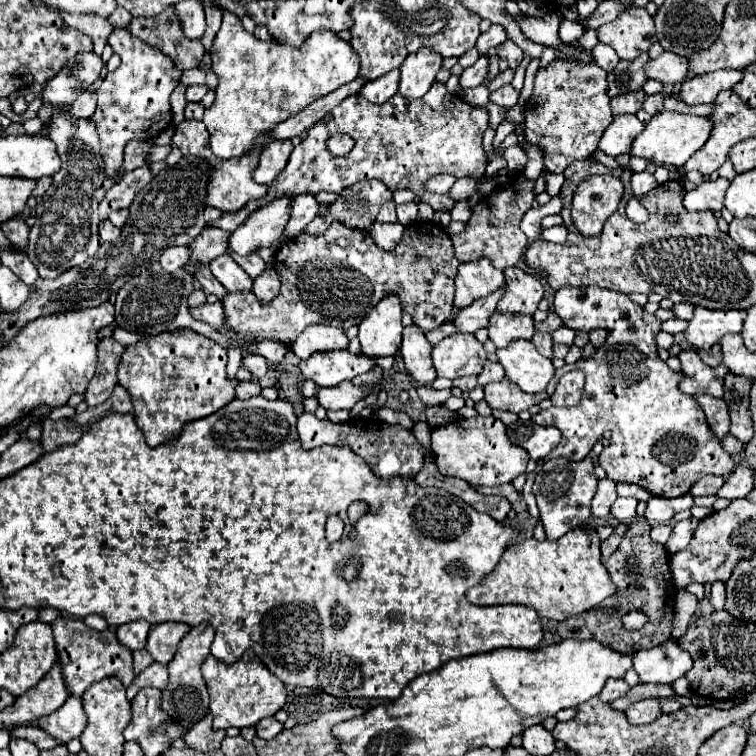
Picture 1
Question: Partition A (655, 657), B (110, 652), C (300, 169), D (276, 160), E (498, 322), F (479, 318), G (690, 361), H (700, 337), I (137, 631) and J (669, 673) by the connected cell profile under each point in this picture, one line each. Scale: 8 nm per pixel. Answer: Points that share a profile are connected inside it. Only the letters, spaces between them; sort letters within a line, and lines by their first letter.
A J
B
C
D
E
F
G
H
I

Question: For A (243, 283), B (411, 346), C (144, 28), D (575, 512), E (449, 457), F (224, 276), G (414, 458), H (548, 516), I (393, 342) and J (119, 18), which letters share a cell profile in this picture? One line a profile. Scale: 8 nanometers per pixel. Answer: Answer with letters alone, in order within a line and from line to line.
A F
B
C
D H
E
G
I
J

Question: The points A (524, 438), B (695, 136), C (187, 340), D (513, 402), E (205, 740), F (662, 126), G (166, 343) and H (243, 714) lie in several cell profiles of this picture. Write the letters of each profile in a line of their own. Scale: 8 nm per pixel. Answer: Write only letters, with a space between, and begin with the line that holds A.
A
B F
C G
D
E
H

